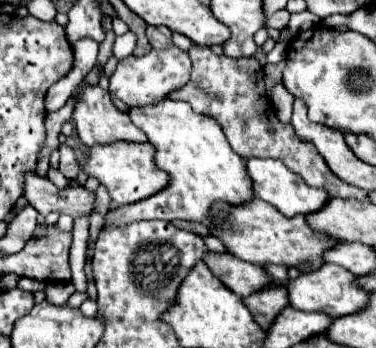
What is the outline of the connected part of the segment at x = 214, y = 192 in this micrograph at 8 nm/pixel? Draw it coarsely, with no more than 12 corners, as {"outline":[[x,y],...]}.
{"outline":[[163,100],[129,116],[171,176],[107,226],[189,220],[255,198],[213,116]]}

